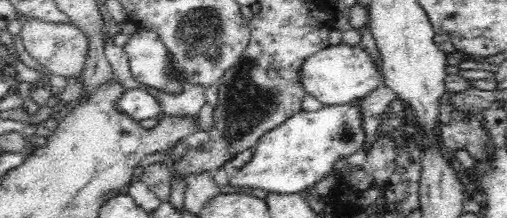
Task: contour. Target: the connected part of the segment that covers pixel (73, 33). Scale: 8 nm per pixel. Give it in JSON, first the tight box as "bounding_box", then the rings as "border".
{"bounding_box":[19,18,90,83],"border":[[[19,18],[21,23],[20,41],[23,42],[26,52],[38,62],[43,68],[47,68],[52,75],[63,76],[65,79],[80,79],[83,83],[83,70],[86,64],[88,46],[90,41],[85,32],[72,22],[42,22],[35,18]]]}

